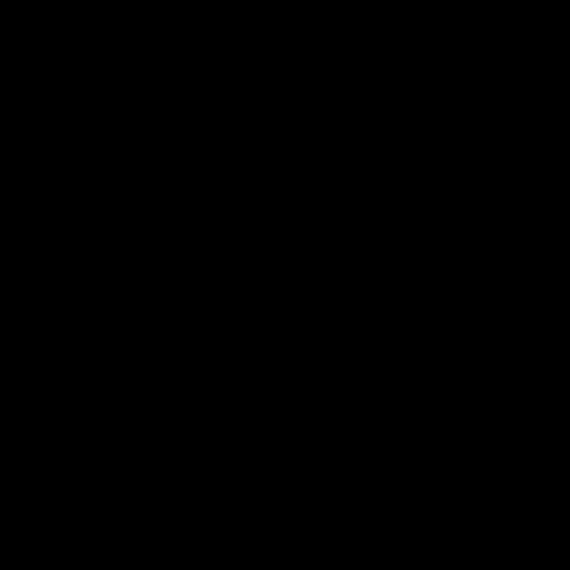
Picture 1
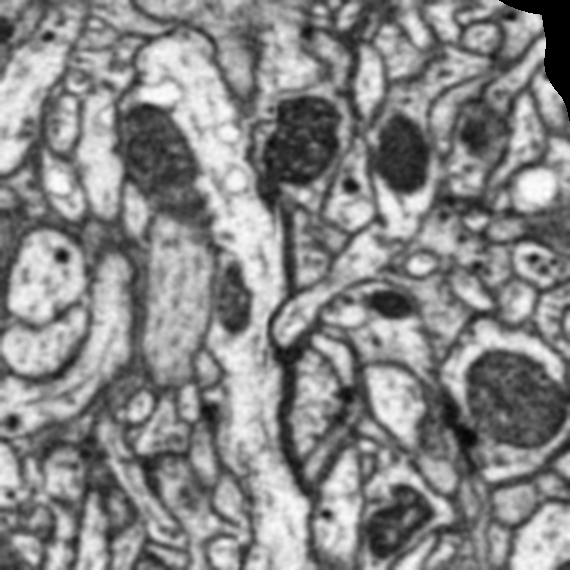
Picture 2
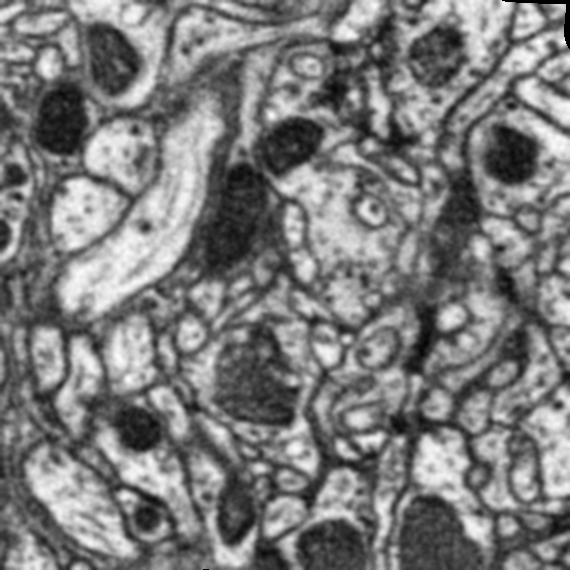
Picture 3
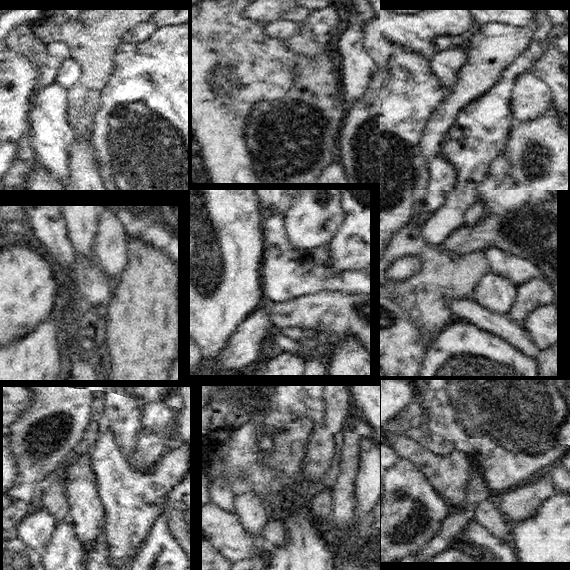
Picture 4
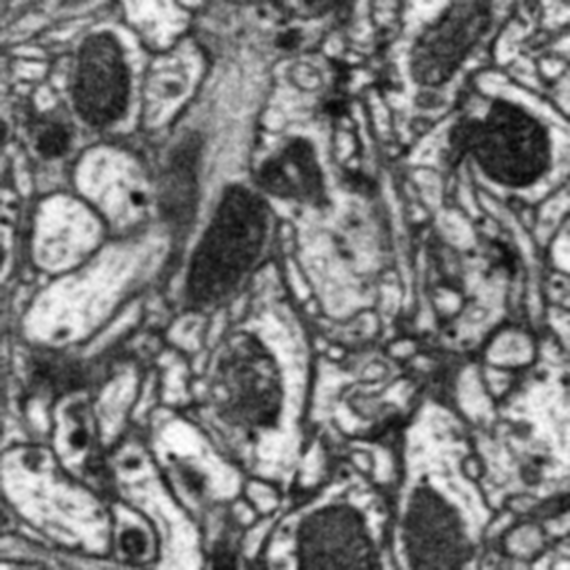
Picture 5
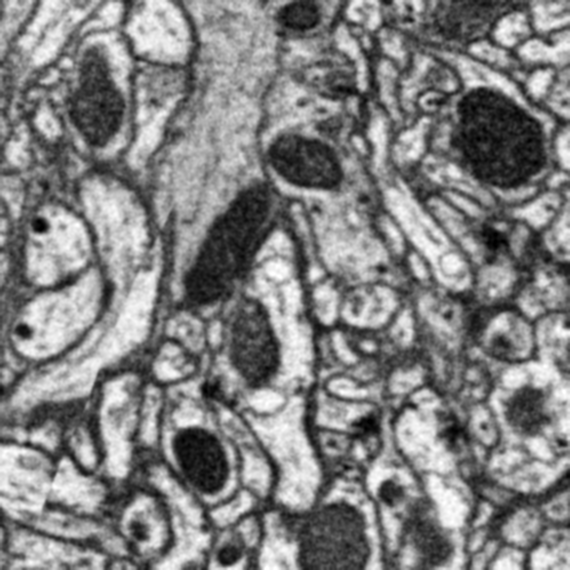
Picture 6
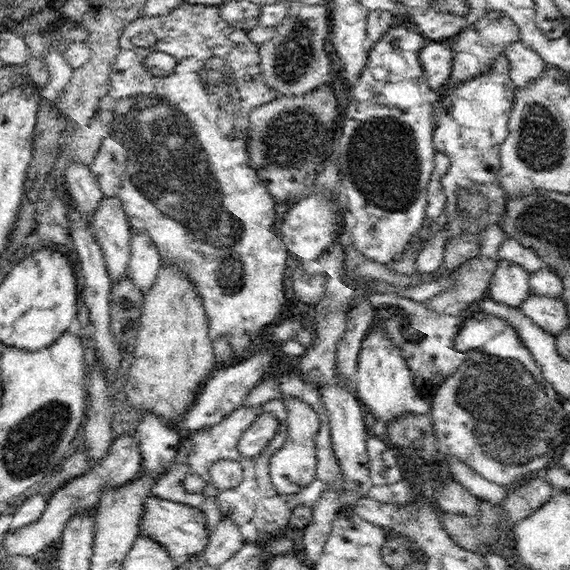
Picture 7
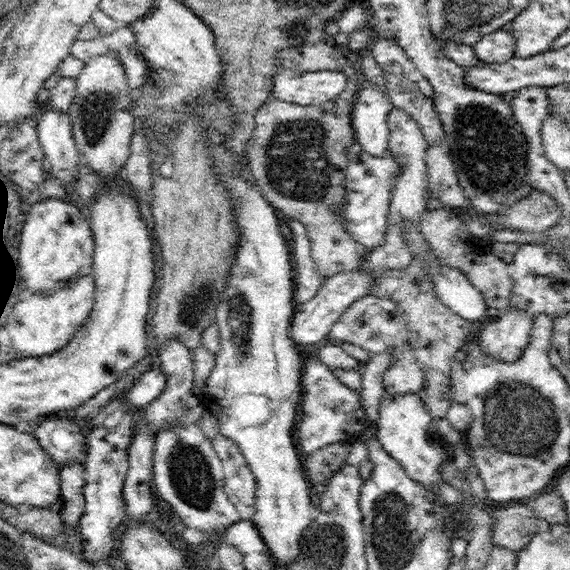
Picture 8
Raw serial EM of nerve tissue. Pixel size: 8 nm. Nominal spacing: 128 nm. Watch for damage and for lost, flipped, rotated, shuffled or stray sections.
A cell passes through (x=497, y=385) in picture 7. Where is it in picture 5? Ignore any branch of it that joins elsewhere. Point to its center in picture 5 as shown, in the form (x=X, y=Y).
(x=550, y=397)

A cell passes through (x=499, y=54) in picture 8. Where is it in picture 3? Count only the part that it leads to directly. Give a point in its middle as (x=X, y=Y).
(x=529, y=19)

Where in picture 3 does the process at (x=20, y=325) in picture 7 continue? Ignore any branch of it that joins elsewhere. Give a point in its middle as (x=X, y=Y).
(x=82, y=211)

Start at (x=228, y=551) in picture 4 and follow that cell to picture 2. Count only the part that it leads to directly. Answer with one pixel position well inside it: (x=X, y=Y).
(x=226, y=553)

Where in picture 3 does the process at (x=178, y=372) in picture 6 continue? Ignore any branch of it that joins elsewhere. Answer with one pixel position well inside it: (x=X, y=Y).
(x=190, y=333)

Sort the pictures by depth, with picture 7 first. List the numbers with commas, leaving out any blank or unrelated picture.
7, 4, 2, 8, 6, 5, 3

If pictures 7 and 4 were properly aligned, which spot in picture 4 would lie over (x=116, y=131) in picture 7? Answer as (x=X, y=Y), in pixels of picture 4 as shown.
(x=110, y=145)

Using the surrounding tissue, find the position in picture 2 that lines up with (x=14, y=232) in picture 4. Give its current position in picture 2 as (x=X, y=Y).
(x=36, y=231)

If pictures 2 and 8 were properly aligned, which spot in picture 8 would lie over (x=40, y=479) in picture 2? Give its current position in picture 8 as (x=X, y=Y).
(x=41, y=465)

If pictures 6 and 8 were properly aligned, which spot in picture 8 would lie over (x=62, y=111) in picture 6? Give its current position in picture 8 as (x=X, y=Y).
(x=67, y=98)

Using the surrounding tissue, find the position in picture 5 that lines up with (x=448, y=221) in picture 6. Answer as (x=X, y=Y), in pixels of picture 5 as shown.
(x=449, y=222)

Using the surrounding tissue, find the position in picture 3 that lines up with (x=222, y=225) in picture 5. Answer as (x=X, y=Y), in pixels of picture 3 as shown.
(x=228, y=213)

